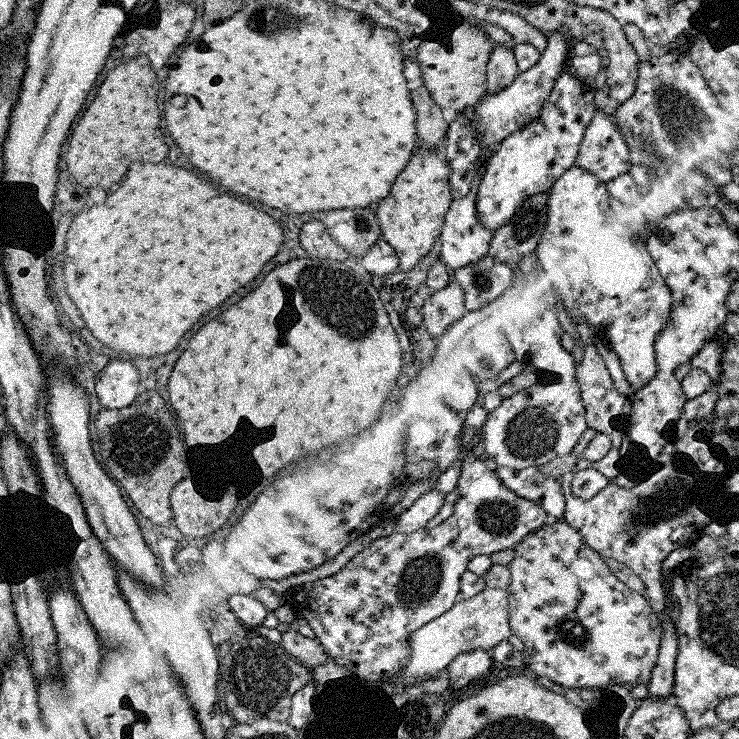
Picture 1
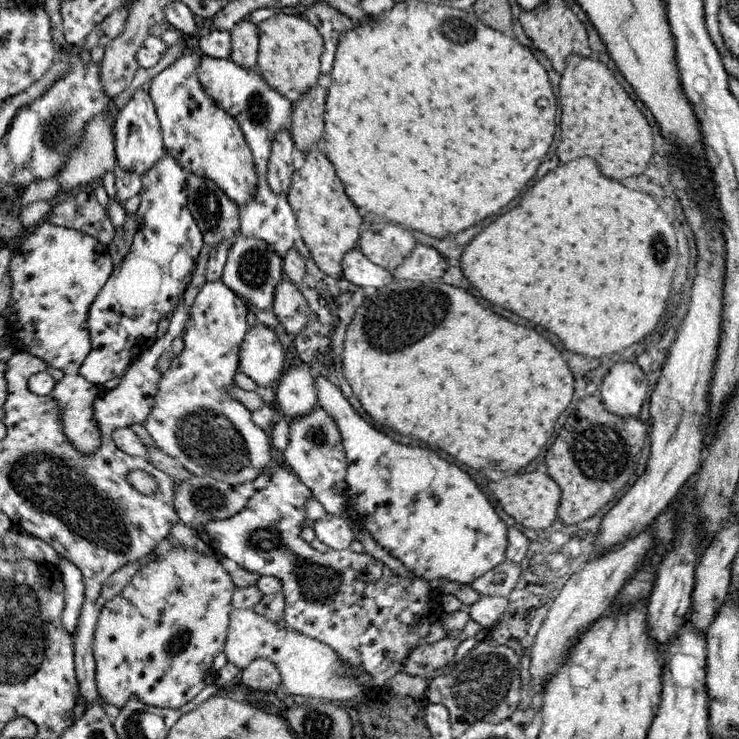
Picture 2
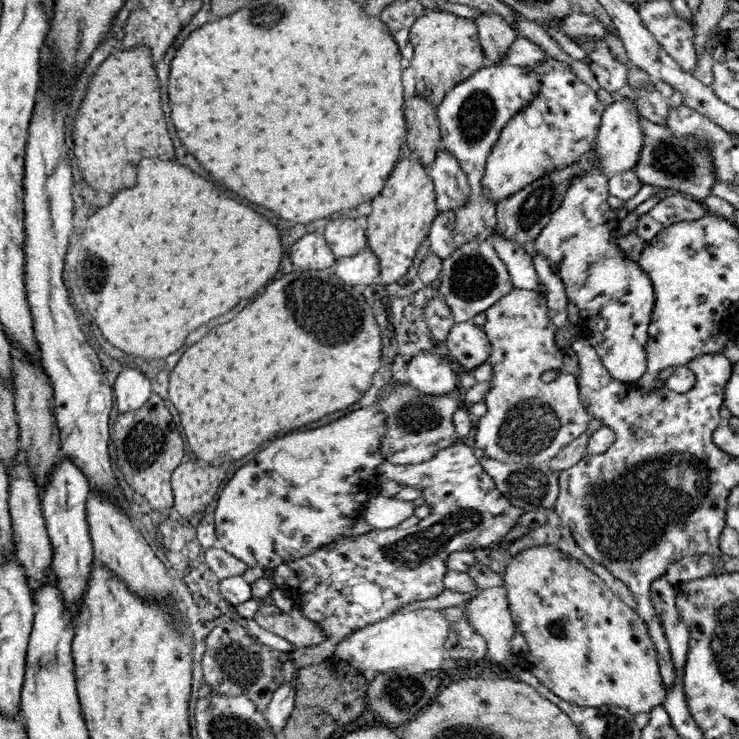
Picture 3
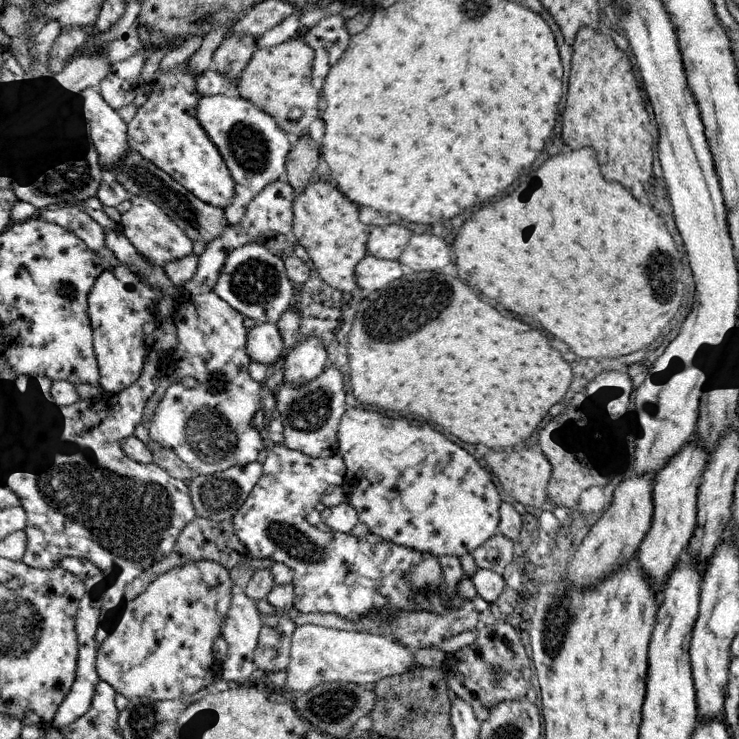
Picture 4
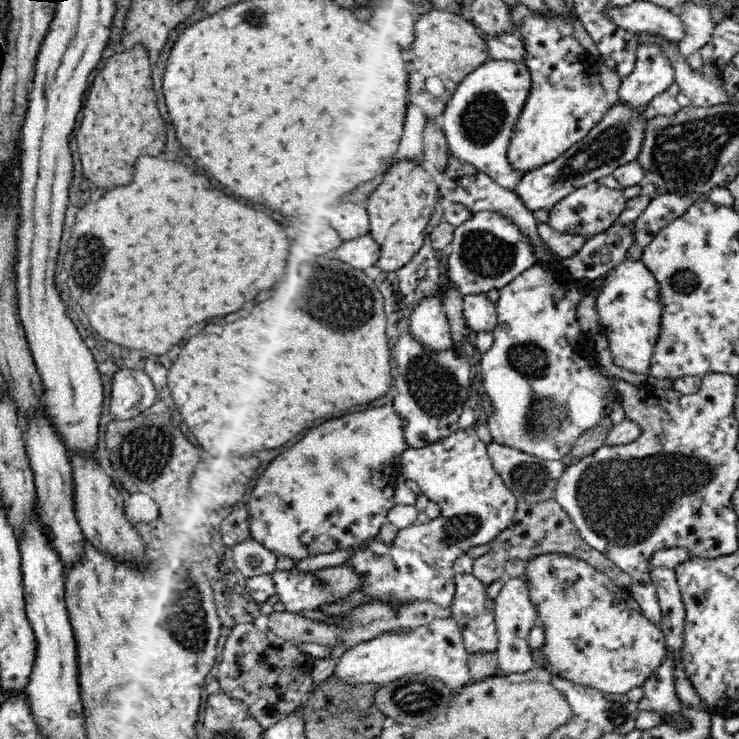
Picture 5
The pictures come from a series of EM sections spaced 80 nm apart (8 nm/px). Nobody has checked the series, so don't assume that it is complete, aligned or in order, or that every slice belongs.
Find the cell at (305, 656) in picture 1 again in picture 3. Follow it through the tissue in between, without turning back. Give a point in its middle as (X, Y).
(301, 631)

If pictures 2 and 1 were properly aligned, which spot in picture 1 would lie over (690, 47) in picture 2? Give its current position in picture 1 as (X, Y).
(21, 57)

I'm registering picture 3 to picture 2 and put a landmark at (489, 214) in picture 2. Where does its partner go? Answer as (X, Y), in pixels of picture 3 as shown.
(252, 205)

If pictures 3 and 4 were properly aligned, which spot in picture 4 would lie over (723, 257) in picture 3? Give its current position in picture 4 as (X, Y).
(17, 262)

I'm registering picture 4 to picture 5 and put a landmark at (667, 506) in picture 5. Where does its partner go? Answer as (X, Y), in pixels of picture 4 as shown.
(91, 517)

